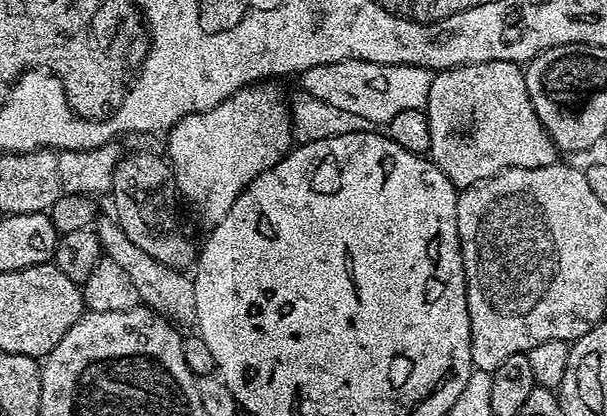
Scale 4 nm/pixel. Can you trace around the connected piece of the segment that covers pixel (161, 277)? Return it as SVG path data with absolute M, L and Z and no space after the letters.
M113 219L101 221L97 222L96 232L105 260L119 265L128 275L128 279L132 279L132 284L136 286L138 292L139 302L145 308L153 309L175 326L197 326L196 291L193 280L183 270L170 269L164 263L152 259L152 255L140 251L140 247L136 247L136 243L132 243L132 239L128 239L128 235L124 235L124 231L119 227L117 221Z

